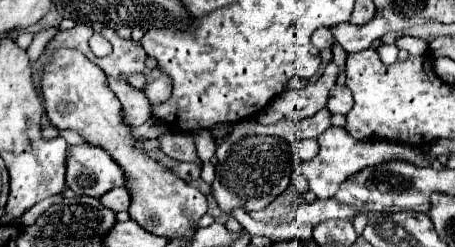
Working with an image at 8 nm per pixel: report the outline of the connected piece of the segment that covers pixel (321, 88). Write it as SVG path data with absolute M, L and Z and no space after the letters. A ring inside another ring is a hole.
M328 63L324 75L302 89L288 89L282 95L278 95L258 117L256 121L262 125L272 125L282 119L290 119L294 123L304 121L306 117L312 117L316 111L326 107L328 101L328 91L338 79L338 65Z

